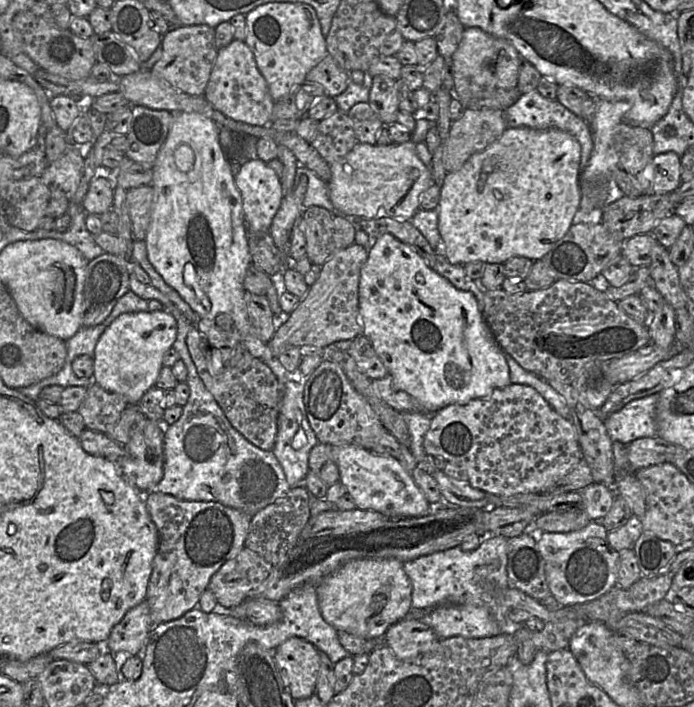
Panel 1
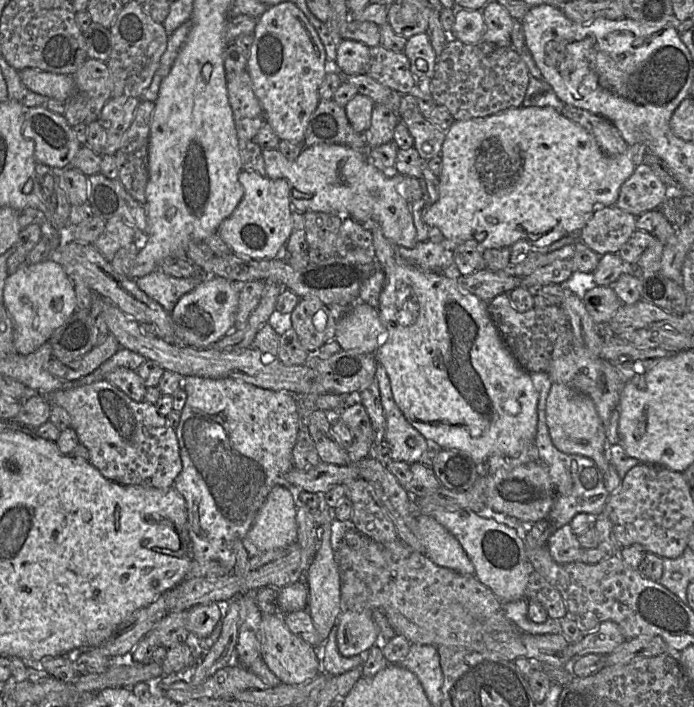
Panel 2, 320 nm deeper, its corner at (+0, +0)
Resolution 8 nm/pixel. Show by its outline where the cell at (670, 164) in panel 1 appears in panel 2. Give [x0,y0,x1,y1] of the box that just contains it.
[615,163,667,217]

